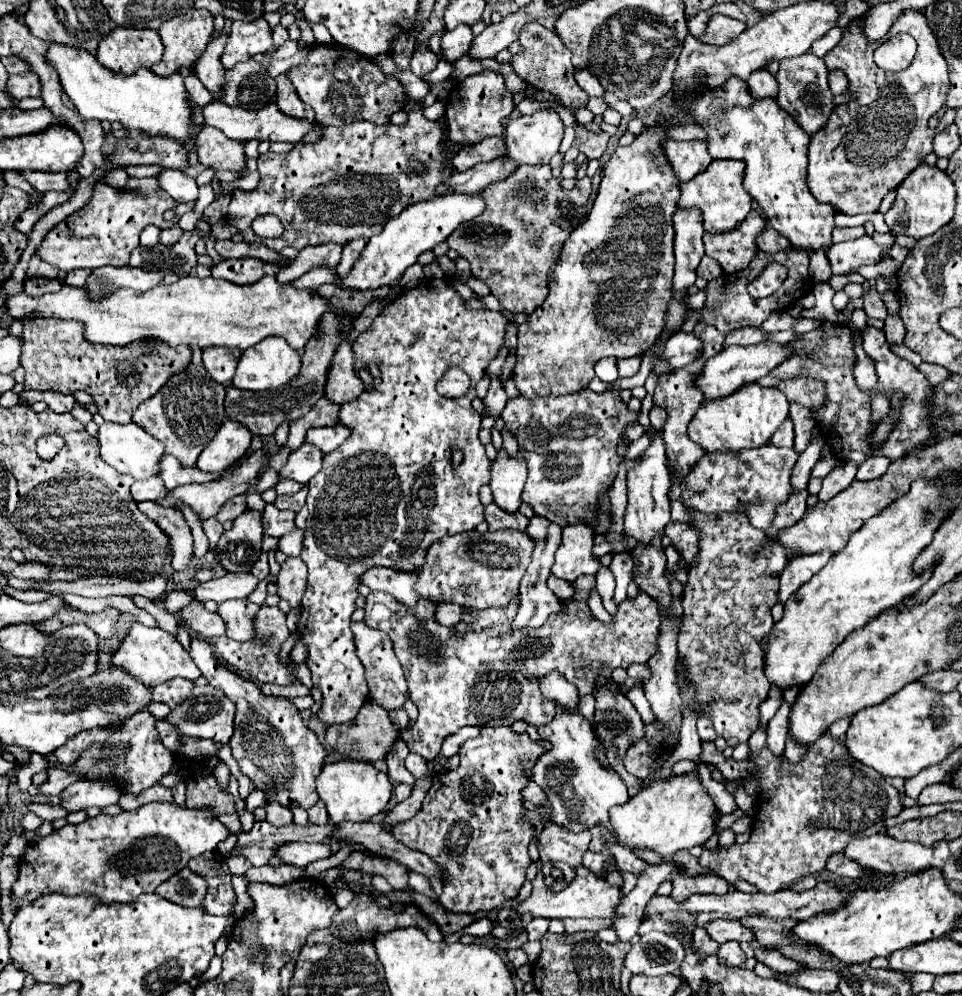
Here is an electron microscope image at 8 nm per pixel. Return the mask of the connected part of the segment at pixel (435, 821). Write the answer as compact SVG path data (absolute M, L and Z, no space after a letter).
M481 728L481 736L467 740L459 750L461 764L453 772L433 776L433 784L423 800L423 806L415 818L407 824L399 824L391 834L405 846L425 852L445 872L447 882L443 886L441 904L449 912L489 912L499 908L505 900L515 898L525 884L525 872L531 866L527 846L533 836L533 826L525 822L525 806L521 790L531 780L531 768L543 754L543 746L529 740L527 734L517 736L511 728Z

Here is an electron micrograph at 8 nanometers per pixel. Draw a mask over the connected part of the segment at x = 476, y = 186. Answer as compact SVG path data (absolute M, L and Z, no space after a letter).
M497 158L493 162L483 162L471 168L471 172L453 172L445 182L449 184L449 190L455 192L479 192L487 188L493 182L501 182L507 176L511 176L519 164L515 164L511 158Z

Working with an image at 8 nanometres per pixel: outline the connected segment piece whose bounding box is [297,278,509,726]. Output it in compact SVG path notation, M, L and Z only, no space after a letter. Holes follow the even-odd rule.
M433 278L423 280L415 288L403 290L353 344L355 356L365 362L375 362L379 370L383 370L383 378L377 388L363 391L359 398L341 404L339 408L339 422L351 430L351 436L343 446L339 446L339 456L323 456L321 472L307 486L309 518L301 554L309 574L297 630L309 652L307 664L313 674L313 686L323 692L323 706L317 718L327 726L353 720L369 696L363 664L355 656L353 632L349 628L361 576L375 566L415 572L423 566L431 544L439 542L443 536L475 530L477 524L485 520L479 502L479 488L489 484L491 460L485 456L485 446L477 436L481 416L471 402L477 396L475 384L483 378L489 362L503 344L507 324L507 318L499 312L467 310L461 296L447 286L445 280ZM449 366L459 366L471 378L471 388L461 398L443 398L435 390L439 378L443 378ZM453 444L457 444L465 456L457 468L451 466Z

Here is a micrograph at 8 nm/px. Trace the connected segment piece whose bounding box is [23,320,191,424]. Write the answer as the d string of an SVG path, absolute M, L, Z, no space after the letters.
M33 320L25 324L23 330L23 368L25 368L25 388L27 390L53 390L53 392L61 392L61 394L73 394L77 390L85 390L87 394L91 394L99 406L99 414L103 416L105 422L117 422L117 424L129 424L131 416L135 412L135 408L143 402L149 400L175 372L179 372L179 368L187 368L187 364L191 362L191 348L189 346L167 346L167 344L155 344L153 340L145 340L143 344L129 344L129 346L107 346L107 344L87 344L87 340L83 340L83 328L79 328L79 324L75 322L63 322L63 320Z

